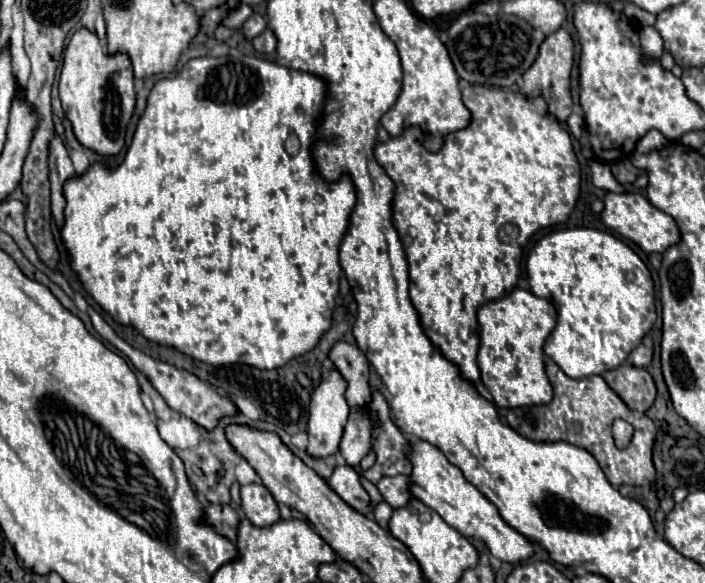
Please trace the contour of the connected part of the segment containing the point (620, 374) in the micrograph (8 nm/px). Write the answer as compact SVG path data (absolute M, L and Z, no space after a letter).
M624 363L606 371L604 379L632 411L644 413L656 399L656 385L646 369Z

